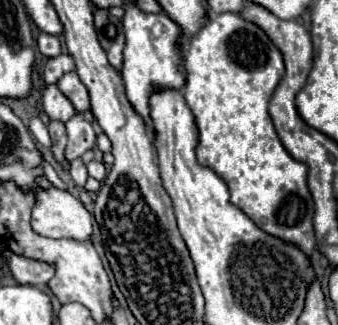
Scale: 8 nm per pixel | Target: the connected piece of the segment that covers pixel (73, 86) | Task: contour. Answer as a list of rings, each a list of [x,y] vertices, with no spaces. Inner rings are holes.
[[[69,72],[67,76],[63,76],[63,78],[57,82],[57,86],[59,86],[61,92],[73,102],[75,110],[85,112],[85,110],[91,108],[91,104],[89,104],[89,92],[87,92],[85,84],[81,82],[81,78],[77,76],[77,72]]]

